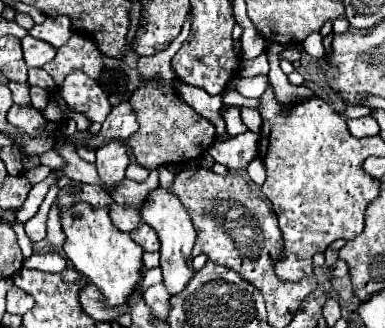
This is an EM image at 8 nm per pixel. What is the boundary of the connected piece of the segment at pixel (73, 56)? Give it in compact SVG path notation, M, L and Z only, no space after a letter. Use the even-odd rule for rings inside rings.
M74 33L64 47L58 49L54 61L50 65L44 65L44 71L54 79L54 83L60 87L64 83L64 77L72 73L72 69L84 71L88 77L98 80L104 69L100 51L94 41L88 41Z

